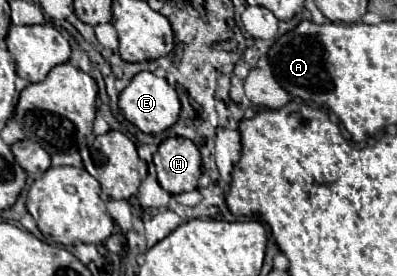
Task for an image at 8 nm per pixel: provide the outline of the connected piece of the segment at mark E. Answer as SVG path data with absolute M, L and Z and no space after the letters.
M143 71L139 73L139 77L131 79L131 83L119 95L119 107L129 123L139 127L143 133L151 133L151 135L163 133L165 129L173 127L181 113L181 103L175 89L165 79L153 75L151 71Z

